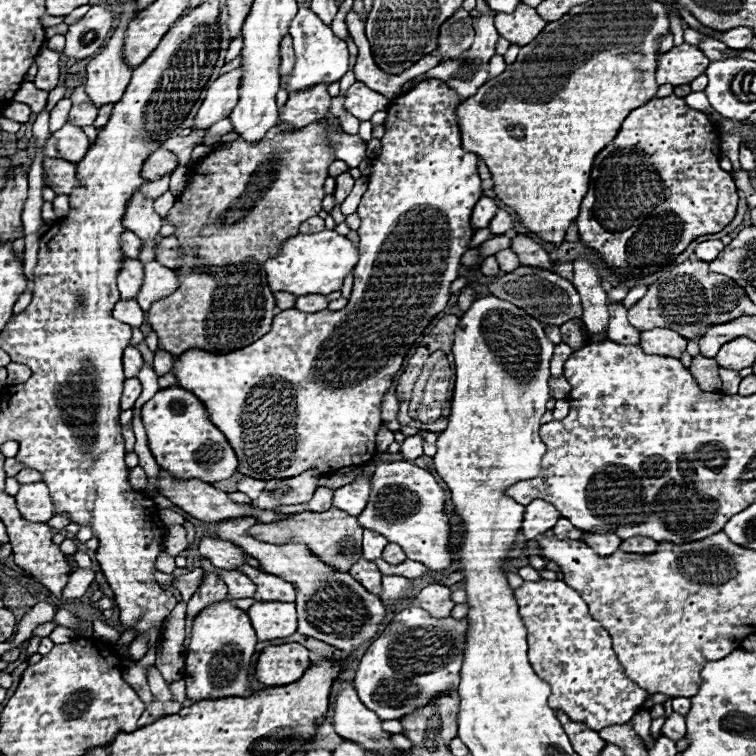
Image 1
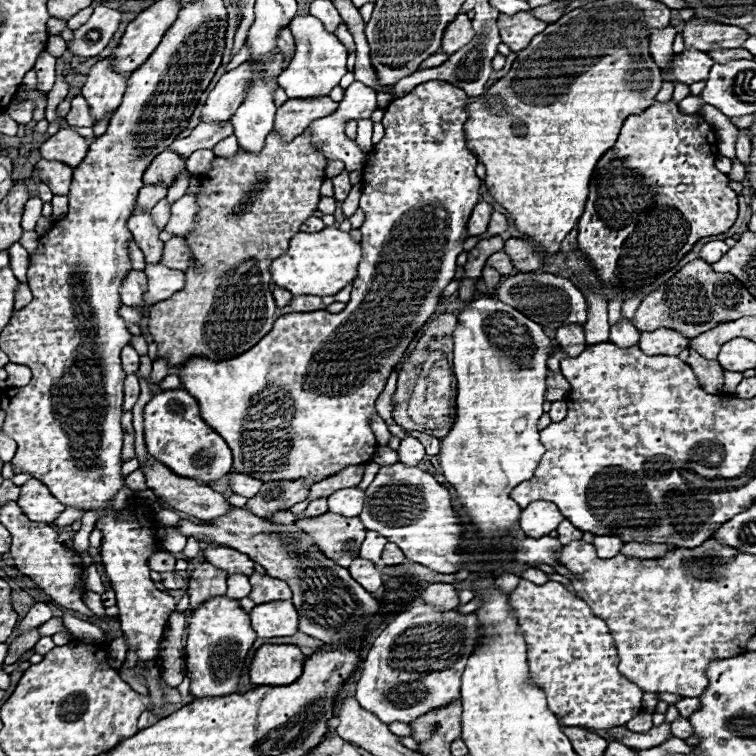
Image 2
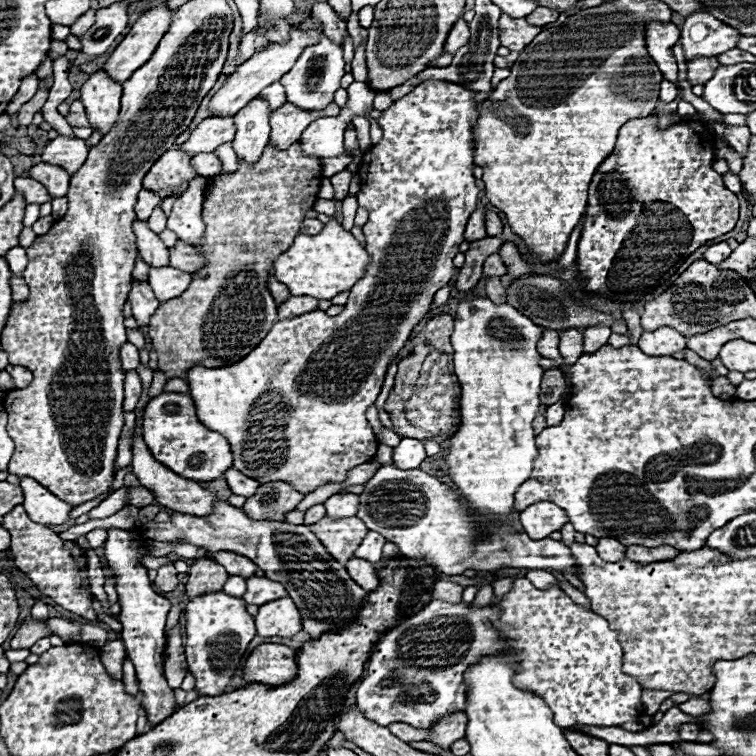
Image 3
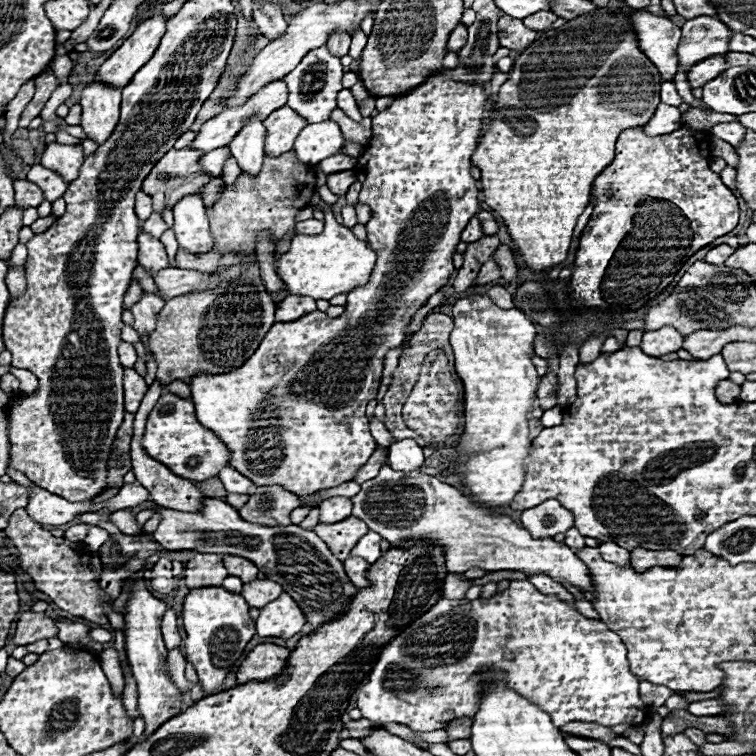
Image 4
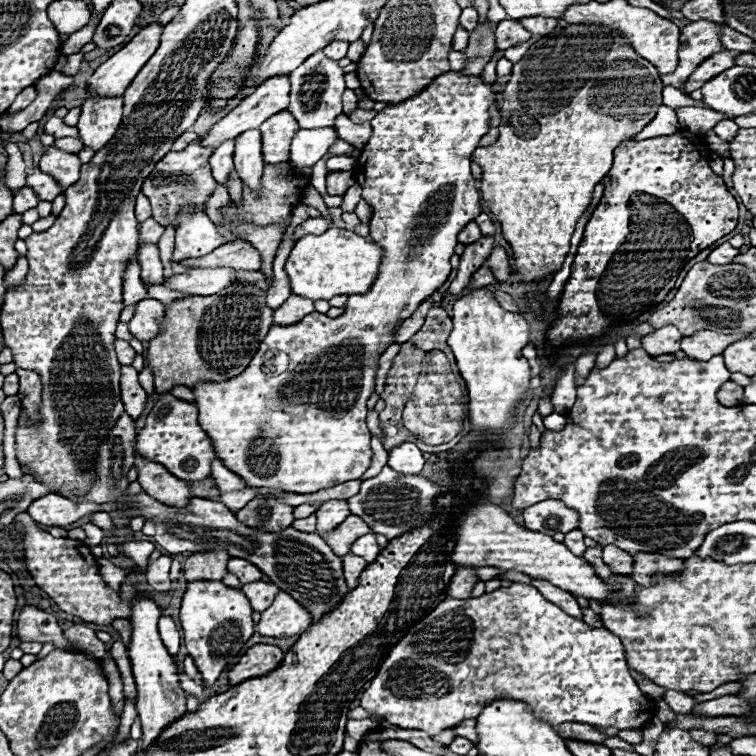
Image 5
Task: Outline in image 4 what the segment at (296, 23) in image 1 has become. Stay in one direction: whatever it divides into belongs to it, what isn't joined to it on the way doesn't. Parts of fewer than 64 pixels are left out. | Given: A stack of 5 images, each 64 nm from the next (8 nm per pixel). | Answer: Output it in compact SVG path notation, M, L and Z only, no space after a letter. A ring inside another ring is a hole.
M316 48L314 52L308 52L306 58L284 78L288 84L288 106L292 110L298 112L298 116L302 116L306 120L306 124L316 124L316 122L324 122L330 120L330 112L338 108L338 92L342 90L342 64L340 58L330 56L328 48Z

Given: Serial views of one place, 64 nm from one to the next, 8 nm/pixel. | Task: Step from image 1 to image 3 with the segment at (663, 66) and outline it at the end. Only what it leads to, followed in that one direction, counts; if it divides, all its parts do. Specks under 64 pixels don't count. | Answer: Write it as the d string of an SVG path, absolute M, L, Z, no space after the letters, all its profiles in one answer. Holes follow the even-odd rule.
M694 58L688 62L688 82L692 86L696 84L706 84L706 80L710 80L716 72L716 68L720 66L718 58Z

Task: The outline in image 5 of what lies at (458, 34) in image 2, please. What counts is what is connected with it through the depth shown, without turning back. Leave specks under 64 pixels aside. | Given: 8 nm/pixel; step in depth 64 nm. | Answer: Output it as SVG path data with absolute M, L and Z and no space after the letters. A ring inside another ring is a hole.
M460 26L458 30L456 30L456 34L454 34L454 40L452 40L452 48L456 50L456 52L464 52L466 50L466 46L468 46L468 32Z

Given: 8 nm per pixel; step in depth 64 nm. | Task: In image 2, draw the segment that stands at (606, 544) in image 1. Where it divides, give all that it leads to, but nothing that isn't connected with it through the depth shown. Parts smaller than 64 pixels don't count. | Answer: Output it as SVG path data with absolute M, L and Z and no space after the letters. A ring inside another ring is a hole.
M594 536L592 544L596 546L598 556L602 556L602 558L618 556L622 550L622 540L618 540L618 536Z

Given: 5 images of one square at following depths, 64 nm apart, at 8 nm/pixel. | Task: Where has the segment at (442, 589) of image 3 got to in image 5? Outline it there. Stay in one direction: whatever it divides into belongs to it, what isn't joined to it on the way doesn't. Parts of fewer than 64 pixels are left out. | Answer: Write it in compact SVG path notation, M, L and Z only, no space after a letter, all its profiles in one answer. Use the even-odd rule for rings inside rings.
M470 566L468 568L460 568L456 572L456 576L452 578L452 582L450 582L448 596L458 598L458 600L466 600L466 598L470 598L470 592L472 592L476 582L478 582L478 576L476 576L474 568L470 568Z

